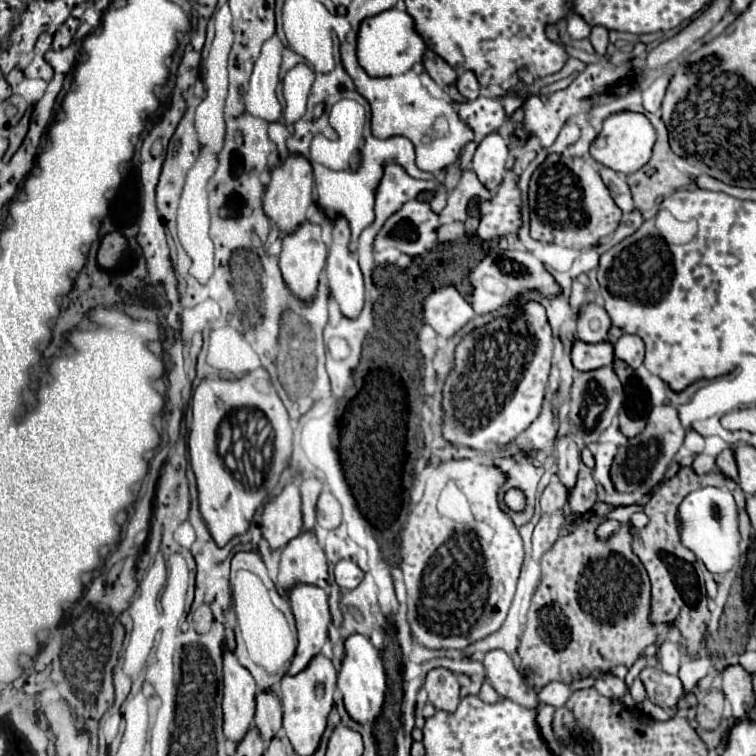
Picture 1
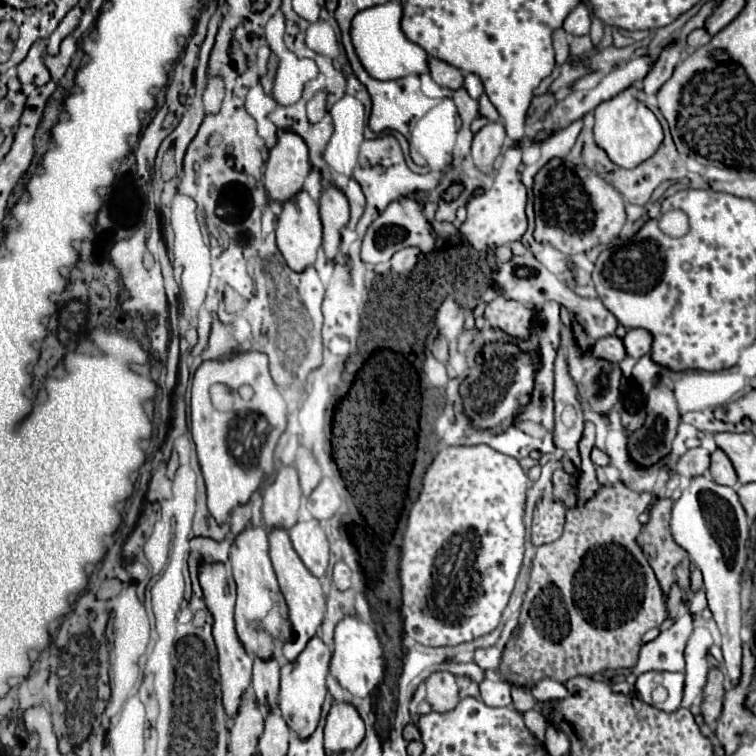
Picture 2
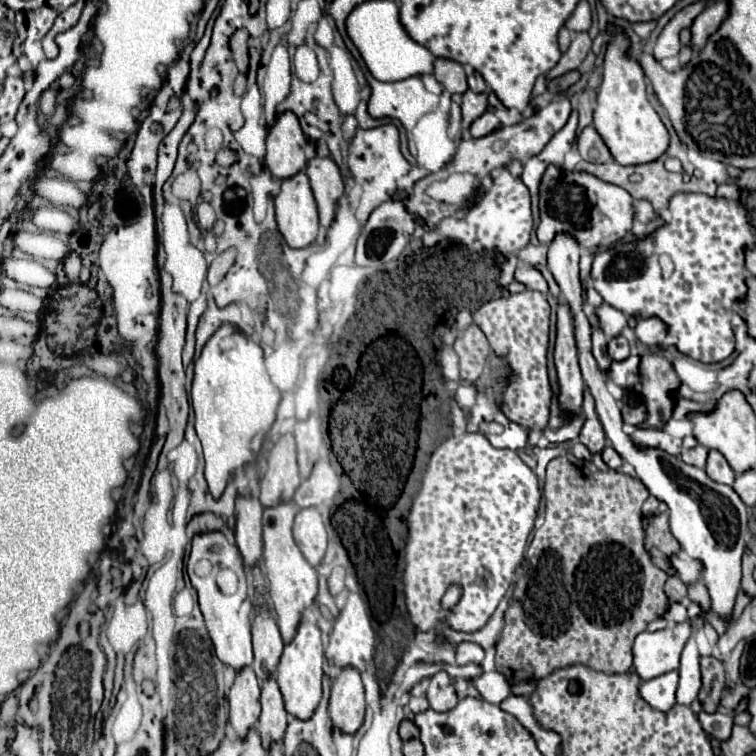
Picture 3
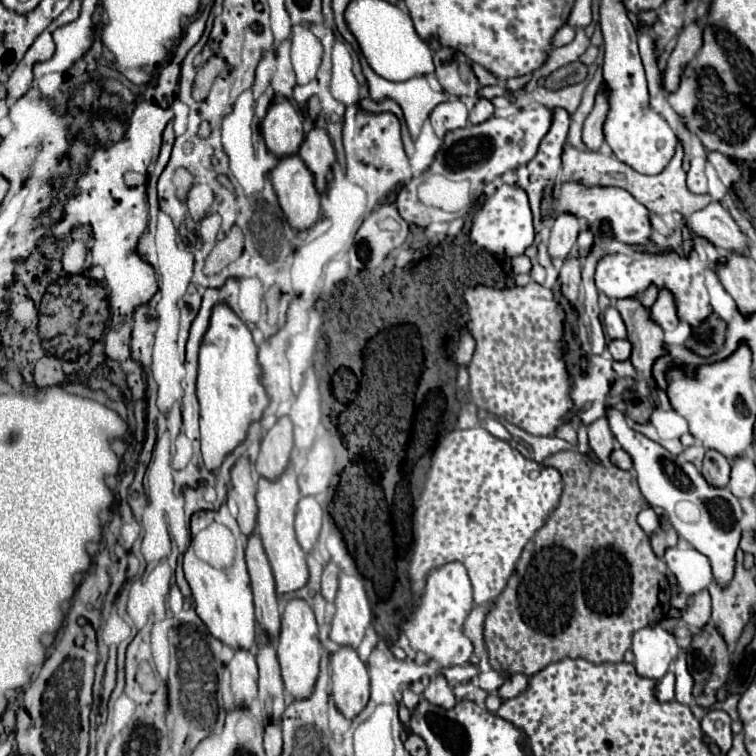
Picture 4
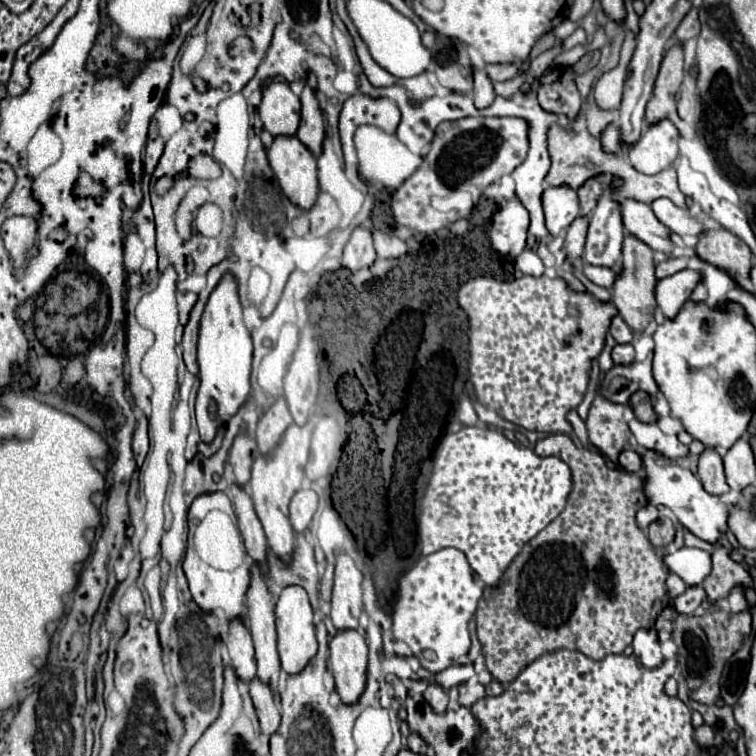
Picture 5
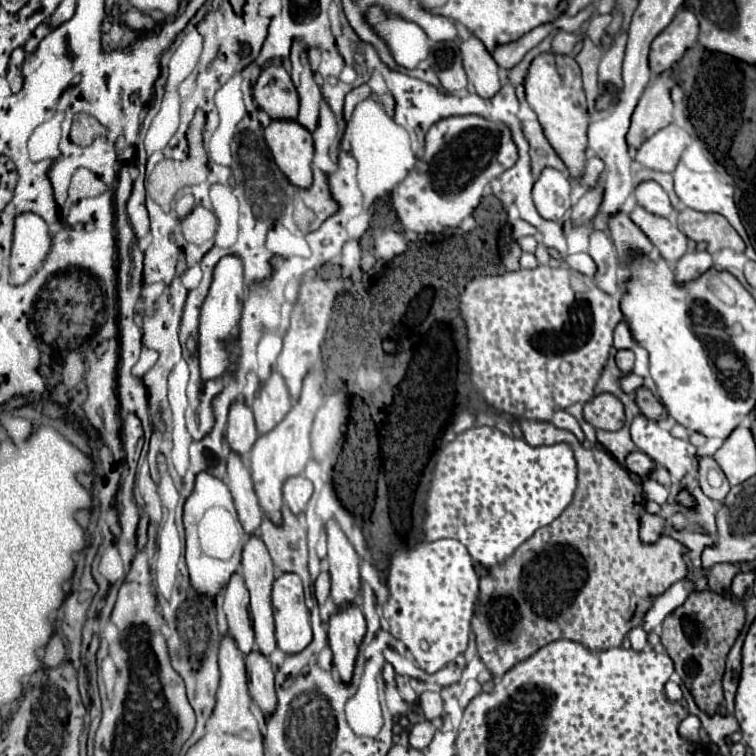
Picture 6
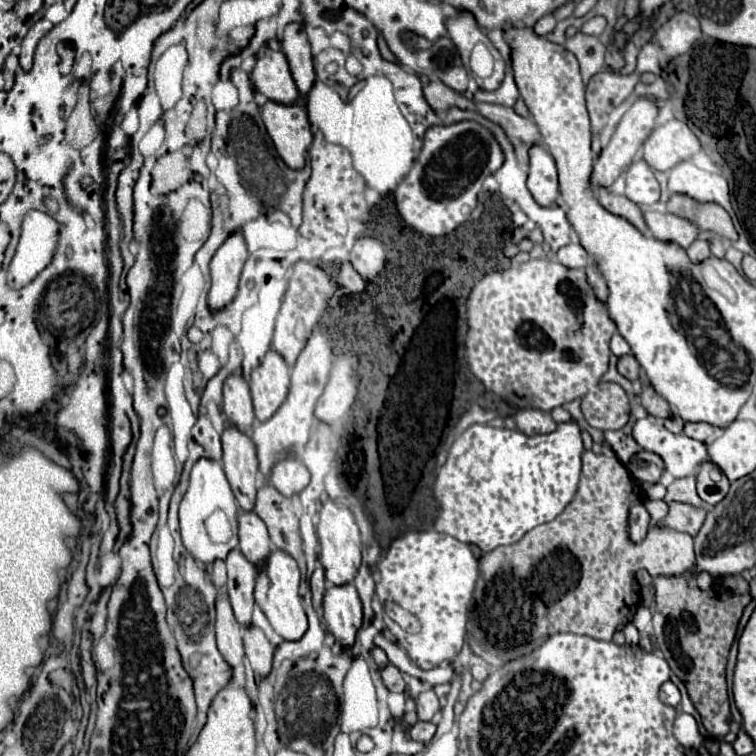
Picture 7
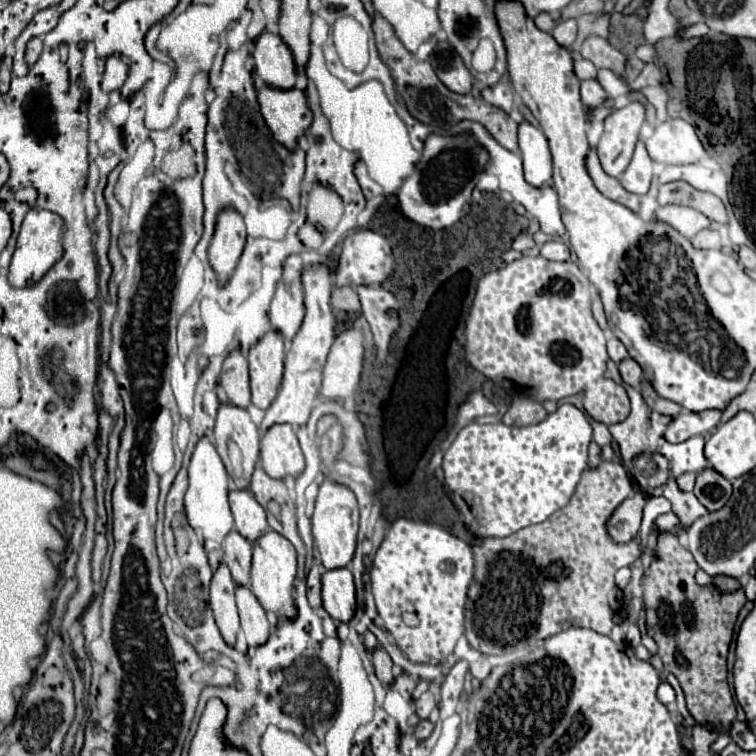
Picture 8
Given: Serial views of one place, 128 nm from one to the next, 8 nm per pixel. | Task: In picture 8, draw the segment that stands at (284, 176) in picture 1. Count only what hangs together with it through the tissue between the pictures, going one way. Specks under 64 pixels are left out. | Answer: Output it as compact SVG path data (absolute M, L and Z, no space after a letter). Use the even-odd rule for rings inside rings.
M264 30L256 38L256 48L252 56L256 60L256 72L266 86L294 88L296 82L294 58L280 36L274 36Z

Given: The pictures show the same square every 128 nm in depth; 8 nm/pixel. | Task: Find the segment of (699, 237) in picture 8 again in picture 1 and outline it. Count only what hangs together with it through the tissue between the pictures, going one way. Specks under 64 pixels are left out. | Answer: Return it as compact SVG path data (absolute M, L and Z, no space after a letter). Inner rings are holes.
M622 334L614 344L614 356L636 370L638 366L642 366L644 360L644 342L638 336Z

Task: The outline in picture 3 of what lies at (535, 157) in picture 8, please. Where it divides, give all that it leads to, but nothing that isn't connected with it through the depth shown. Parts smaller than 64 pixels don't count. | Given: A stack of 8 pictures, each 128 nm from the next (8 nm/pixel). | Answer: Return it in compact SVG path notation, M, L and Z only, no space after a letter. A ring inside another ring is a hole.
M558 234L548 250L548 268L554 280L558 282L566 304L572 308L572 318L576 320L576 346L580 352L582 378L596 402L596 412L604 426L606 438L612 442L614 450L622 456L622 460L630 462L636 468L638 478L644 482L650 494L668 504L672 536L680 542L682 550L690 558L702 562L702 582L710 592L710 612L720 616L724 622L730 622L736 594L740 592L742 554L744 554L746 538L750 538L746 506L732 486L714 482L712 478L708 478L704 470L684 464L678 456L670 456L662 450L638 450L632 444L630 436L624 434L620 408L606 390L604 376L598 370L596 360L592 356L592 326L588 324L586 304L582 300L582 284L580 284L580 268L578 268L580 250L582 248L576 244L576 240L572 240L572 236Z

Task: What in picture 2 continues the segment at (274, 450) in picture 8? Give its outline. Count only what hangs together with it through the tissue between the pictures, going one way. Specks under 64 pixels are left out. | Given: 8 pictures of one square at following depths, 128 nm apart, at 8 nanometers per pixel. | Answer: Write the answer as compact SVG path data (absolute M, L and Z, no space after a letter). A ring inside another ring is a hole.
M318 520L298 522L290 530L290 540L302 564L316 578L322 578L328 568L328 540L320 528L320 522Z

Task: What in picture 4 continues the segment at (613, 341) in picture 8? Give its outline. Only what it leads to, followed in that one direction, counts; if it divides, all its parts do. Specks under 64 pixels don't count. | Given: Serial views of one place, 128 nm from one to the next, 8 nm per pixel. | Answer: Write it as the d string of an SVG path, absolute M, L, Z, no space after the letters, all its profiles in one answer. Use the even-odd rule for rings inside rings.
M616 306L606 308L606 312L604 312L604 328L606 328L606 334L610 338L624 338L626 336L626 326L624 326L624 320L622 320L620 312L616 310Z

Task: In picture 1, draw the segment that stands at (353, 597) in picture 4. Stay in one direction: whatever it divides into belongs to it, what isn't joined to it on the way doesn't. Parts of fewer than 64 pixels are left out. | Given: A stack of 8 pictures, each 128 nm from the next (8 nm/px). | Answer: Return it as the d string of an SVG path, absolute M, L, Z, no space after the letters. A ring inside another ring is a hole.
M354 634L346 642L346 658L338 672L338 690L344 694L344 706L350 718L358 724L374 724L382 714L386 694L386 672L382 666L380 652L372 646L366 636Z

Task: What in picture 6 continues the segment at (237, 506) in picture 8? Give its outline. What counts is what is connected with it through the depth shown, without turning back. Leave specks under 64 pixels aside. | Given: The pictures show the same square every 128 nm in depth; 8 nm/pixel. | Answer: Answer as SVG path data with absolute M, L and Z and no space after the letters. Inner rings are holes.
M258 534L250 536L244 552L242 552L242 568L240 568L240 576L244 578L244 584L250 592L250 616L252 616L252 626L254 626L254 640L256 640L256 650L262 656L270 656L276 650L276 638L274 638L274 616L272 616L272 584L276 580L274 574L274 564L270 560L270 554L264 546L264 542L260 540Z

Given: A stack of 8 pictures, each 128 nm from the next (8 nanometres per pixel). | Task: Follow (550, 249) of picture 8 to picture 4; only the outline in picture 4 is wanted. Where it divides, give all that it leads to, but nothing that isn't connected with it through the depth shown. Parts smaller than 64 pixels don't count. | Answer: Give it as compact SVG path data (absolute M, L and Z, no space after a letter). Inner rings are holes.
M692 232L692 240L694 240L694 244L704 244L706 260L702 260L698 256L696 248L692 248L688 252L688 256L680 256L680 254L676 254L676 250L670 250L666 254L664 252L660 252L660 254L634 252L634 254L602 256L596 264L596 276L594 276L598 292L606 294L612 302L616 302L622 298L638 298L638 294L646 292L650 284L654 284L658 290L668 288L668 292L672 292L672 296L676 296L676 314L678 314L680 322L698 330L704 324L704 320L708 320L708 316L714 314L706 284L704 284L704 274L706 274L706 270L716 270L718 264L726 264L728 256L720 254L712 242L704 240L702 236L696 236L694 232Z

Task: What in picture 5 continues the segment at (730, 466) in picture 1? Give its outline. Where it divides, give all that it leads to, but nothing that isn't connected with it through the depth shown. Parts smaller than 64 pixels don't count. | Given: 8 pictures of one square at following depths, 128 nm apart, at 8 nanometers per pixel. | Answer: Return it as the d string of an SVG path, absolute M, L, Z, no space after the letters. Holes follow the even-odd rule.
M708 448L700 454L698 476L700 476L700 482L704 484L704 490L710 492L710 494L726 494L730 490L728 484L726 484L722 458L712 448Z

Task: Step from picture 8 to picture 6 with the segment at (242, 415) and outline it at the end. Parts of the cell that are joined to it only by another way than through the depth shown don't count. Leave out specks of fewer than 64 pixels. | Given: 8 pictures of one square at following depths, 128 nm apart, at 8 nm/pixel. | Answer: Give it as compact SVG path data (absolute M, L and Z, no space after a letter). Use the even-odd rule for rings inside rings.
M234 452L228 458L226 484L232 492L234 506L236 506L236 512L238 512L238 520L240 520L244 532L248 536L254 536L260 528L260 522L262 522L262 510L260 510L254 486L252 486L250 472L248 472L244 460Z

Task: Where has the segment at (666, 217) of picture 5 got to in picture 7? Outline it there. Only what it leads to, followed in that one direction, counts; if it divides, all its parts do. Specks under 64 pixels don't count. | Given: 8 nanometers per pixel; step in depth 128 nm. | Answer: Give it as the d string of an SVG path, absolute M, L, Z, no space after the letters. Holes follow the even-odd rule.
M644 160L628 168L626 198L638 206L652 206L660 200L660 184Z

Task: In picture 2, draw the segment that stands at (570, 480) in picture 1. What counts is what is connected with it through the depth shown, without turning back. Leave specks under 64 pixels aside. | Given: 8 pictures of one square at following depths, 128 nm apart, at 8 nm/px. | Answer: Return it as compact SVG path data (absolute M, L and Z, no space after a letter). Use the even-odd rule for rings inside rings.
M560 346L558 358L554 364L556 388L554 388L554 404L556 404L556 426L554 426L554 444L564 450L562 468L568 474L576 474L580 466L578 442L584 430L584 410L576 396L576 384L566 372L566 356L568 350Z

